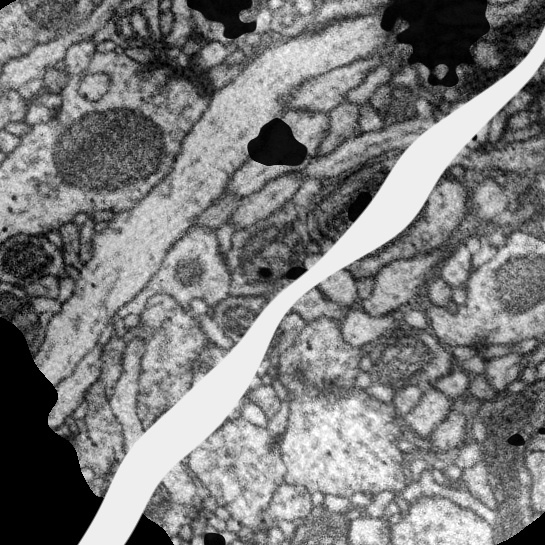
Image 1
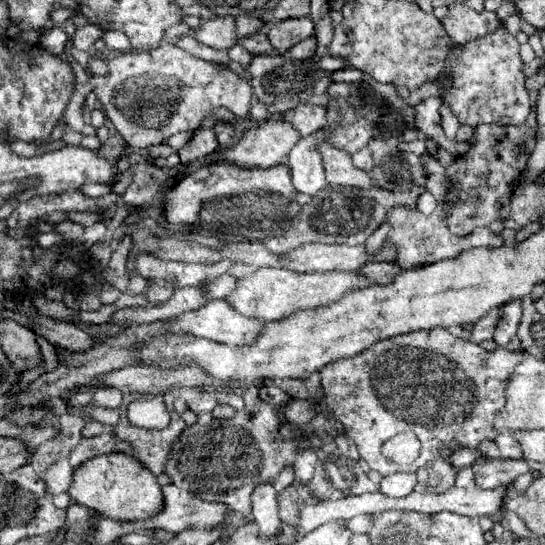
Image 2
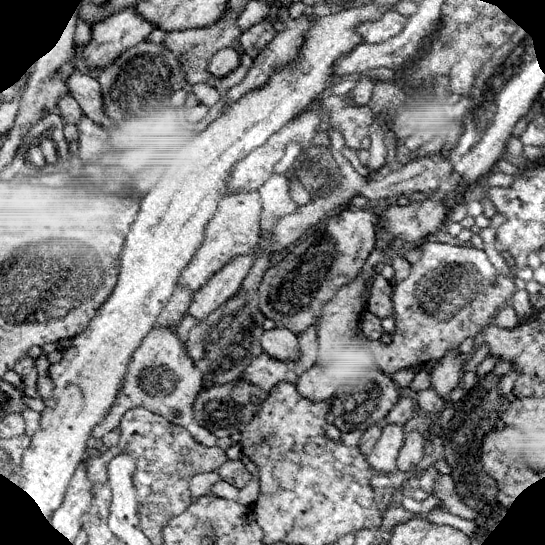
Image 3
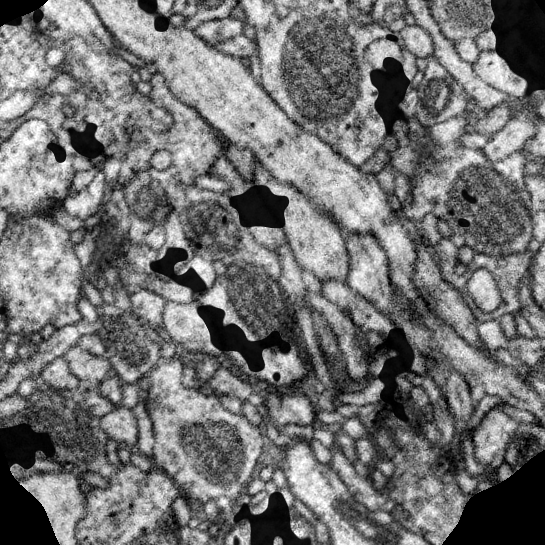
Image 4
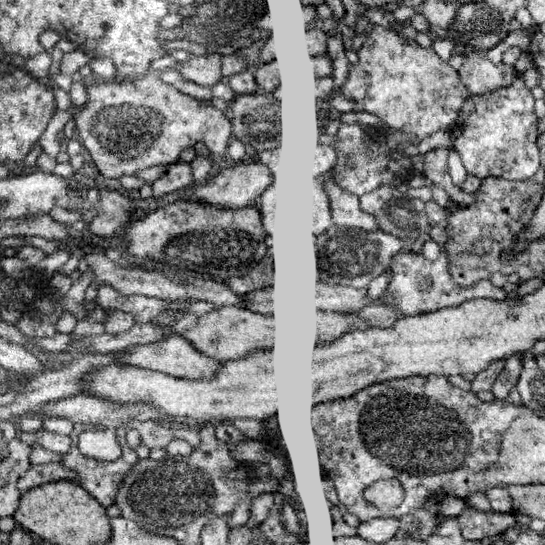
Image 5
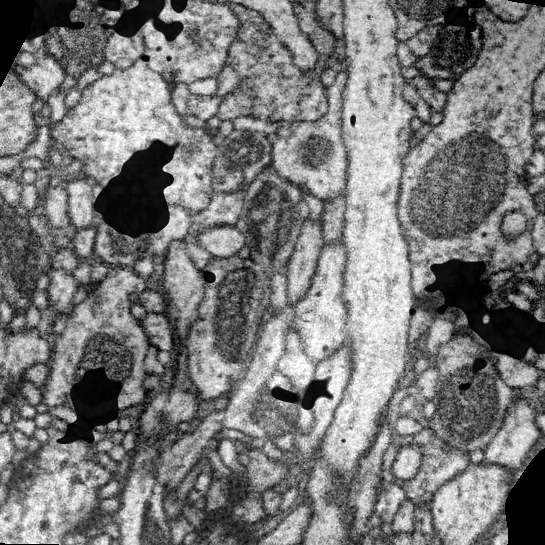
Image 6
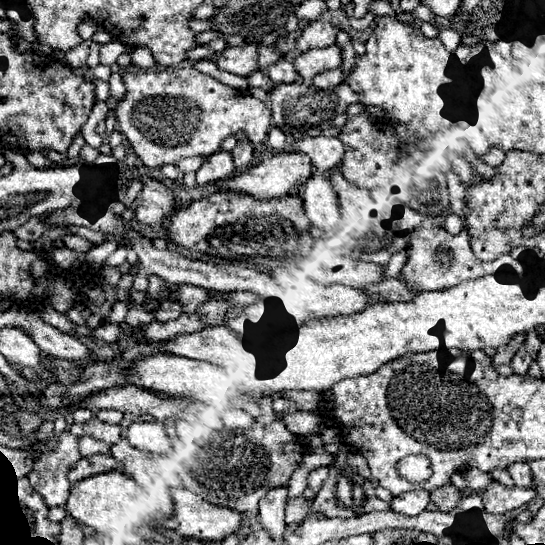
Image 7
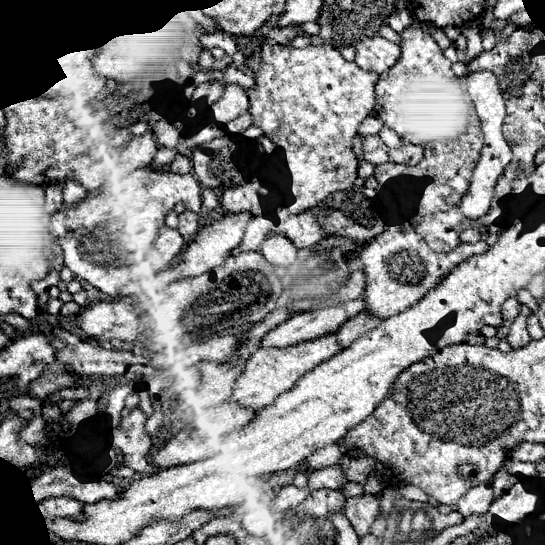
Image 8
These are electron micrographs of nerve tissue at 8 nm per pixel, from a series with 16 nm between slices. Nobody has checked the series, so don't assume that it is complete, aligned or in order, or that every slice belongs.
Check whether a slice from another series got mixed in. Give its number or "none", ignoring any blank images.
none

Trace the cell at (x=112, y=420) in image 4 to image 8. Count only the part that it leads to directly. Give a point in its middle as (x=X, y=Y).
(x=139, y=152)

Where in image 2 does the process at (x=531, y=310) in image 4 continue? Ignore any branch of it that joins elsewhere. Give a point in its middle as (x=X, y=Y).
(x=91, y=447)

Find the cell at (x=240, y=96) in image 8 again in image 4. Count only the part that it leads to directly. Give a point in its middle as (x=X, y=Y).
(x=91, y=371)

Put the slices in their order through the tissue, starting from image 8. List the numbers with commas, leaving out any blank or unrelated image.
8, 3, 6, 1, 7, 5, 2, 4

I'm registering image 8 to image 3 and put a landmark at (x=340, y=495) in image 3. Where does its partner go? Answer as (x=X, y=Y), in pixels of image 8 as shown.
(x=288, y=85)

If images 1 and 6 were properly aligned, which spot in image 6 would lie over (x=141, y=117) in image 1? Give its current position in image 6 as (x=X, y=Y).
(x=455, y=233)

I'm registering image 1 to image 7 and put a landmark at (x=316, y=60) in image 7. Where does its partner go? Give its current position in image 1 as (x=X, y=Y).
(x=432, y=411)

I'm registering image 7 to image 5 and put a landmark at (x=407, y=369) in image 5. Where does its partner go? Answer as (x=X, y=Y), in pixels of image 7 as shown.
(x=428, y=343)

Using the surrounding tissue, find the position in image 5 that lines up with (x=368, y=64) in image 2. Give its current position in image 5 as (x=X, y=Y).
(x=382, y=107)

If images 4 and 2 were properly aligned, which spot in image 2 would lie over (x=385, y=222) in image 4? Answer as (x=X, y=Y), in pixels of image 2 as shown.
(x=258, y=364)

